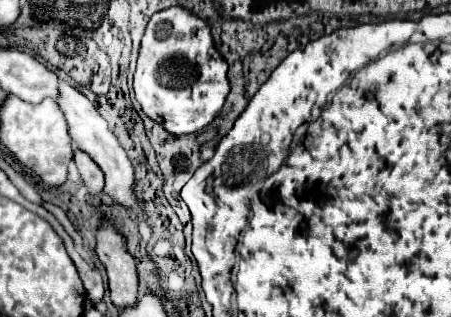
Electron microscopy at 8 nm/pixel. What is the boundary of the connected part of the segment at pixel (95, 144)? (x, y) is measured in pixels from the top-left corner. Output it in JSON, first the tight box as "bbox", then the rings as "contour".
{"bbox":[57,79,141,213],"contour":[[[59,79],[59,97],[57,97],[57,105],[61,107],[67,125],[69,125],[69,135],[71,135],[71,143],[79,149],[83,149],[87,155],[91,155],[91,159],[101,167],[103,175],[105,175],[105,193],[109,193],[113,197],[115,203],[121,203],[125,207],[133,207],[141,213],[137,199],[133,195],[133,167],[131,161],[127,157],[127,153],[123,151],[123,147],[119,145],[117,137],[111,133],[111,129],[107,127],[107,121],[97,113],[95,105],[79,91],[75,89],[71,83]]]}

